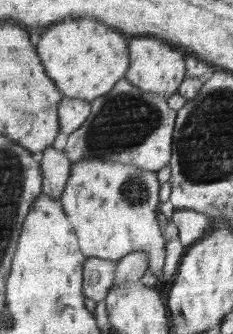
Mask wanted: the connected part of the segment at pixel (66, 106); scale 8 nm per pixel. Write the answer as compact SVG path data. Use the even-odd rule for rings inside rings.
M64 97L59 107L59 114L60 134L54 146L58 149L64 149L67 146L69 136L77 132L90 118L91 102Z

